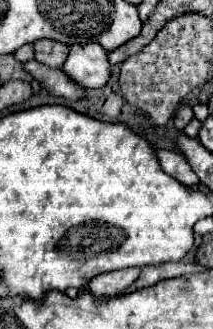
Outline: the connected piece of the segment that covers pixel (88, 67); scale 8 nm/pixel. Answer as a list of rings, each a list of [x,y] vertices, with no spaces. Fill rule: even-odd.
[[[77,43],[71,47],[63,71],[85,89],[99,89],[111,77],[107,51],[99,43]]]

